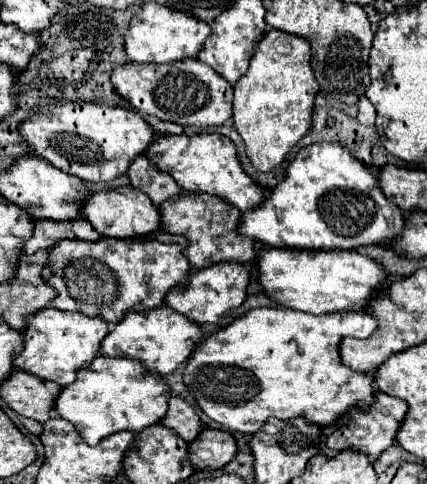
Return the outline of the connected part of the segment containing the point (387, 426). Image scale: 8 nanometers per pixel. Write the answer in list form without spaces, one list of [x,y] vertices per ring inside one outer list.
[[[378,393],[376,395],[376,403],[374,407],[368,411],[368,415],[362,415],[360,411],[350,411],[350,415],[344,415],[342,419],[338,419],[336,425],[330,425],[326,429],[322,429],[322,443],[320,443],[320,453],[326,457],[334,457],[340,451],[358,451],[370,457],[370,461],[374,463],[390,445],[394,445],[396,433],[406,417],[408,405],[398,399],[398,397],[390,397],[386,393]]]

